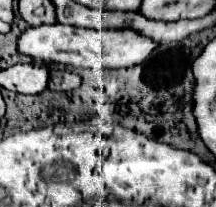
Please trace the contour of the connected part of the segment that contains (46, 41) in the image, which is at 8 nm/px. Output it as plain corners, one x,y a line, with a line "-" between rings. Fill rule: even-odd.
61,23
27,27
17,37
17,51
21,55
29,55
31,59
43,61
43,63
59,63
59,65
71,65
71,67
81,67
81,69
131,67
131,65
141,63
155,47
157,47
155,41
131,29
95,31
95,29
81,29
73,25
61,25

